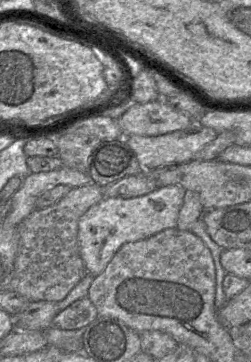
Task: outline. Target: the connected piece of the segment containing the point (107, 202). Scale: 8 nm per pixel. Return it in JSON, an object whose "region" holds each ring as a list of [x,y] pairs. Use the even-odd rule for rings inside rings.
{"region":[[[181,185],[162,186],[133,198],[106,197],[90,207],[78,222],[79,254],[86,272],[96,277],[124,244],[176,227],[185,191]]]}

